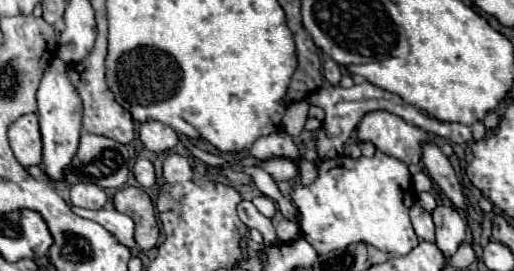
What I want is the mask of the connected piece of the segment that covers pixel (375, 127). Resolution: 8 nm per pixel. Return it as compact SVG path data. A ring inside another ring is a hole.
M389 111L367 113L357 127L357 139L371 141L379 151L407 165L419 163L423 145L431 141L425 131Z

